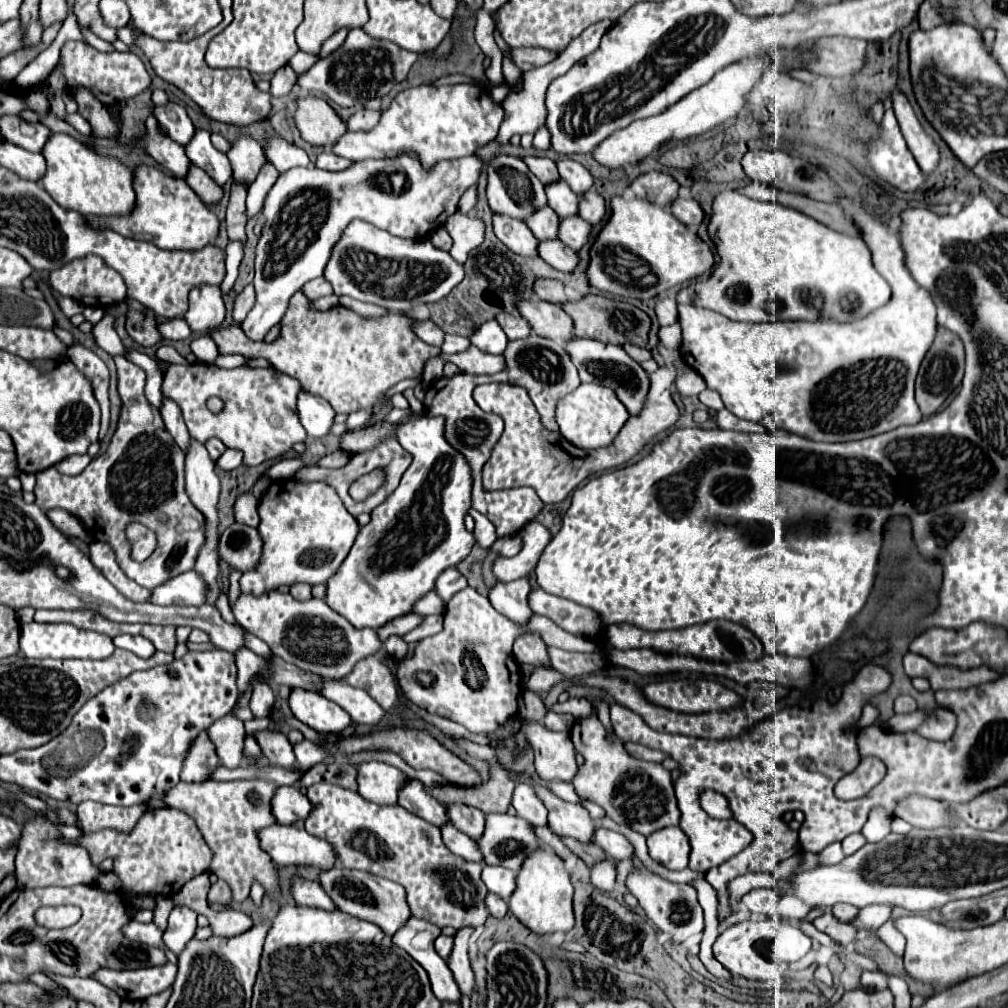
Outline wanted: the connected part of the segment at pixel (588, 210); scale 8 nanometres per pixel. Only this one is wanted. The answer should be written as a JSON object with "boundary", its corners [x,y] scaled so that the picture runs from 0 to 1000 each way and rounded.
{"boundary":[[[585,188],[585,190],[577,192],[575,194],[575,208],[573,208],[573,212],[585,222],[597,220],[599,214],[601,214],[601,200],[599,200],[599,196],[591,188]]]}

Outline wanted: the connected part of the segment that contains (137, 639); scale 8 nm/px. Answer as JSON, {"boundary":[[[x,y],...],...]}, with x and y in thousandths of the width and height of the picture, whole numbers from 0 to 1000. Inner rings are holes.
{"boundary":[[[121,629],[121,631],[115,631],[113,633],[113,639],[115,643],[123,643],[123,645],[129,645],[133,647],[135,651],[141,651],[141,653],[149,653],[155,643],[149,635],[141,633],[141,631],[129,631],[129,629]]]}

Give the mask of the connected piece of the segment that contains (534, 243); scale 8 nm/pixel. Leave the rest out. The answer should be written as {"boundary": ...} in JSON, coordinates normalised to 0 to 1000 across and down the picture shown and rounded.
{"boundary":[[[490,212],[490,232],[508,250],[522,256],[534,256],[534,236],[526,232],[526,226],[520,220],[502,216],[498,212]]]}

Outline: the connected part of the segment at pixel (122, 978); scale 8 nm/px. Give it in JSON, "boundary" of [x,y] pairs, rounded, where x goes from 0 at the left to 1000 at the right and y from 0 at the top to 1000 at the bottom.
{"boundary":[[[165,954],[161,958],[149,958],[139,962],[107,962],[101,960],[93,966],[97,974],[117,984],[121,992],[143,992],[151,986],[159,986],[174,973],[176,957]]]}

